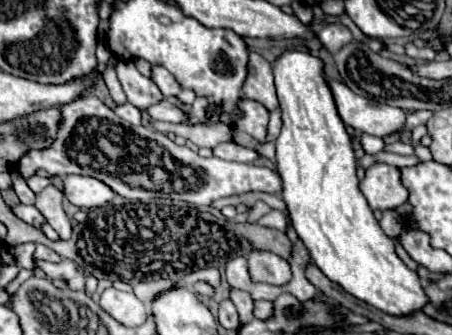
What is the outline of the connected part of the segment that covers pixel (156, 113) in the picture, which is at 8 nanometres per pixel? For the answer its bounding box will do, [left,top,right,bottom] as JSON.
[145,101,187,123]

